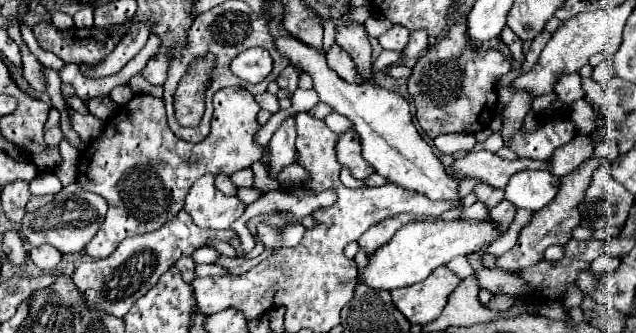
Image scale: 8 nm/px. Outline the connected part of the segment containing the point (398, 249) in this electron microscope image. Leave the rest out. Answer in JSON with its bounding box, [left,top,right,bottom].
[362,218,500,290]

